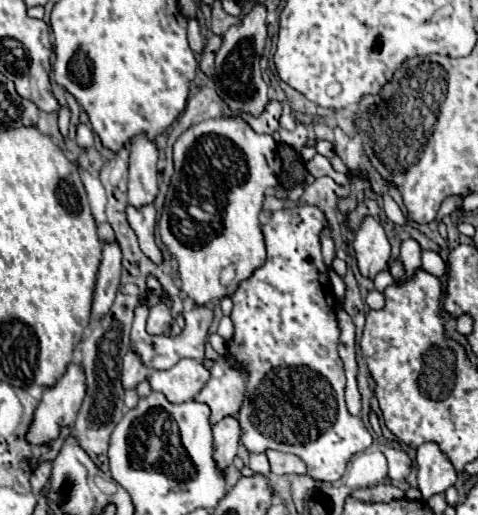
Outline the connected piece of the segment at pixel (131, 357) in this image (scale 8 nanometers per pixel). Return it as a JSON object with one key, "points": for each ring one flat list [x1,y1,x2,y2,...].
{"points":[[128,349,128,353,124,355,124,369,122,369,122,383,124,383,124,389,130,389,130,387,136,387,144,377,148,377,150,369,144,365,142,357]]}

